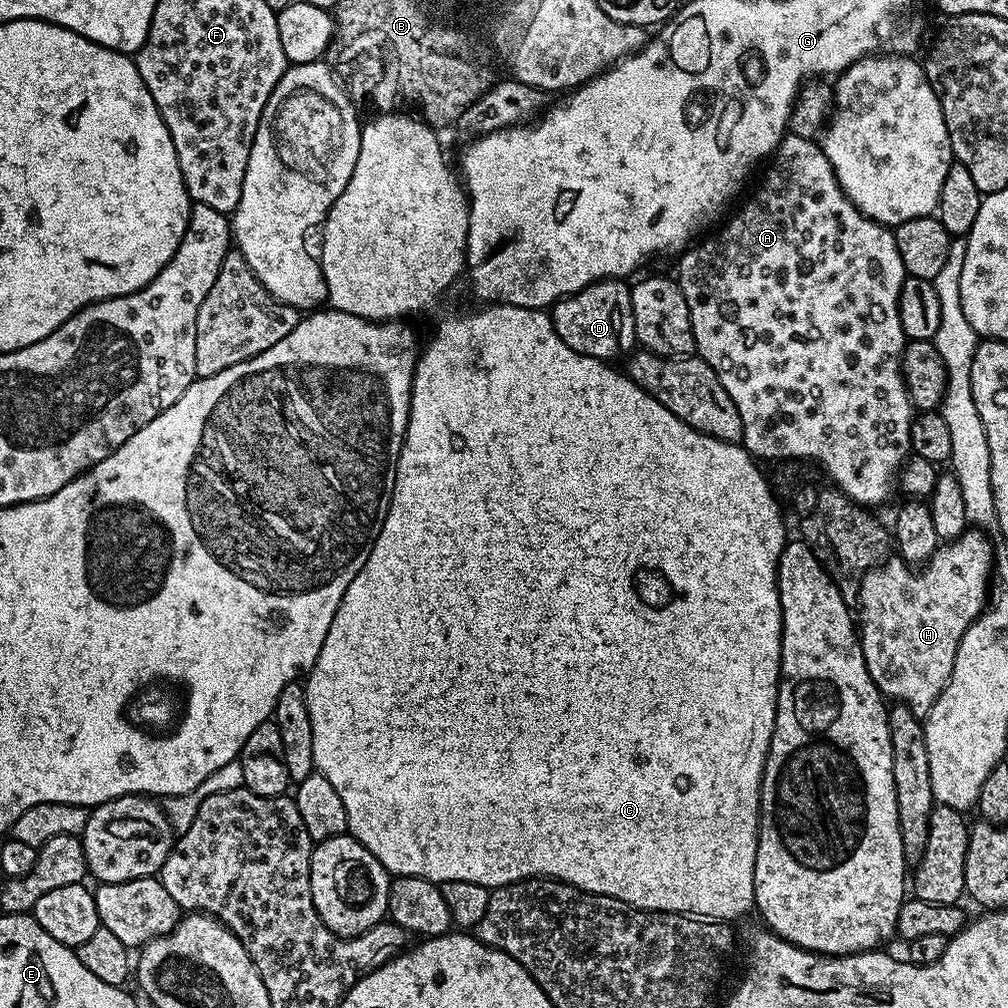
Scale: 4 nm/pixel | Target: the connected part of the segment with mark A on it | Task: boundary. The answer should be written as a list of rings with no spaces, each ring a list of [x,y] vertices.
[[[788,134],[788,135],[785,135],[785,137],[784,137],[784,139],[783,139],[783,140],[781,140],[781,141],[780,141],[780,145],[778,145],[778,147],[777,147],[777,148],[776,148],[776,151],[775,151],[775,152],[773,152],[773,153],[772,153],[772,155],[771,155],[771,157],[770,157],[770,159],[769,159],[769,160],[768,160],[768,161],[767,161],[767,164],[766,164],[766,167],[768,167],[768,173],[766,173],[766,174],[765,174],[765,176],[764,176],[764,181],[762,181],[762,182],[761,182],[761,184],[760,184],[760,189],[758,189],[758,190],[757,190],[757,192],[756,192],[756,193],[754,193],[754,194],[753,194],[753,196],[752,196],[752,197],[750,197],[750,198],[749,198],[749,200],[748,200],[748,201],[746,201],[746,202],[745,202],[745,204],[744,204],[744,205],[742,205],[742,206],[741,206],[741,208],[740,208],[740,213],[738,213],[738,214],[737,214],[737,216],[736,216],[736,217],[734,217],[734,218],[733,218],[733,220],[732,220],[732,221],[730,221],[730,222],[729,222],[729,224],[728,224],[728,225],[726,225],[726,226],[725,226],[725,228],[724,228],[724,229],[722,229],[722,230],[721,230],[721,232],[720,232],[720,233],[718,233],[718,234],[717,234],[717,236],[712,236],[712,237],[710,237],[710,238],[709,238],[709,240],[704,240],[704,241],[702,241],[702,242],[701,242],[701,244],[699,244],[699,242],[696,242],[696,243],[693,243],[693,244],[692,244],[692,245],[691,245],[691,247],[689,247],[689,248],[688,248],[688,249],[687,249],[687,251],[685,251],[685,252],[684,252],[684,253],[683,253],[683,255],[681,255],[681,256],[680,256],[680,257],[679,257],[679,260],[680,260],[680,259],[681,259],[681,260],[680,260],[680,276],[679,276],[679,275],[678,275],[678,283],[679,283],[679,285],[680,285],[680,289],[681,289],[681,290],[682,290],[682,294],[683,294],[683,295],[684,295],[684,297],[685,297],[685,298],[686,298],[686,306],[687,306],[687,307],[688,307],[688,309],[689,309],[689,310],[690,310],[690,322],[691,322],[691,323],[692,323],[692,333],[693,333],[693,334],[694,334],[694,342],[695,342],[695,343],[696,343],[696,351],[695,351],[695,355],[697,355],[697,356],[699,356],[699,357],[700,357],[700,359],[702,359],[702,360],[705,360],[705,362],[706,362],[706,363],[707,363],[707,364],[708,364],[708,365],[709,365],[709,366],[711,366],[711,367],[712,367],[712,369],[713,369],[713,370],[714,370],[714,374],[718,374],[718,382],[722,382],[722,386],[726,386],[726,394],[730,394],[730,398],[734,398],[734,406],[738,406],[738,414],[739,414],[739,415],[740,415],[740,417],[741,417],[741,418],[742,418],[742,426],[743,426],[743,427],[744,427],[744,438],[743,438],[743,441],[742,441],[742,444],[743,444],[743,447],[745,447],[745,448],[747,448],[747,449],[748,449],[748,453],[749,453],[749,454],[750,454],[750,455],[751,455],[751,456],[753,456],[753,457],[754,457],[754,458],[755,458],[755,459],[756,459],[756,460],[757,460],[757,461],[760,461],[760,462],[765,462],[765,461],[764,461],[764,460],[813,460],[813,462],[814,462],[814,463],[816,463],[816,464],[821,464],[821,466],[822,466],[822,467],[824,467],[824,472],[825,472],[825,474],[826,474],[826,475],[828,475],[828,476],[829,476],[829,478],[830,478],[830,479],[832,479],[832,480],[829,480],[829,481],[831,481],[831,483],[832,483],[832,484],[833,484],[833,485],[835,485],[835,487],[837,487],[837,488],[839,488],[839,489],[840,489],[840,491],[842,491],[842,492],[845,492],[845,493],[846,493],[846,495],[848,495],[848,497],[850,497],[850,498],[851,498],[851,500],[853,500],[853,502],[854,502],[854,503],[856,503],[856,504],[862,504],[862,505],[865,505],[865,506],[873,506],[873,505],[872,505],[872,504],[884,504],[884,503],[886,503],[886,502],[887,502],[887,500],[888,500],[888,499],[890,499],[890,498],[891,498],[891,496],[892,496],[892,488],[893,488],[893,492],[894,492],[894,485],[895,485],[895,484],[896,484],[896,483],[897,483],[897,480],[898,480],[898,473],[899,473],[899,471],[900,471],[900,467],[901,467],[901,466],[903,466],[903,464],[904,464],[904,462],[905,462],[905,460],[907,460],[907,459],[908,459],[908,457],[909,457],[909,455],[910,455],[910,453],[911,453],[911,452],[912,452],[912,421],[913,421],[913,419],[914,419],[914,409],[913,409],[913,406],[912,406],[912,399],[911,399],[911,398],[910,398],[910,397],[908,397],[908,391],[907,391],[907,390],[906,390],[906,386],[905,386],[905,385],[904,385],[904,375],[903,375],[903,374],[902,374],[902,370],[901,370],[901,369],[900,369],[900,355],[902,355],[902,354],[903,354],[903,352],[904,352],[904,345],[905,345],[905,343],[906,343],[906,337],[905,337],[905,334],[904,334],[904,331],[903,331],[903,330],[902,330],[902,322],[901,322],[901,321],[900,321],[900,315],[899,315],[899,314],[898,314],[898,298],[899,298],[899,297],[900,297],[900,291],[901,291],[901,290],[902,290],[902,286],[903,286],[903,285],[904,285],[904,277],[905,277],[905,275],[906,275],[906,273],[905,273],[905,270],[904,270],[904,267],[903,267],[903,266],[902,266],[902,254],[898,254],[898,246],[897,246],[897,245],[896,245],[896,233],[895,233],[895,231],[893,231],[893,229],[892,229],[892,228],[891,228],[891,227],[888,227],[888,226],[885,226],[885,225],[882,225],[882,224],[879,224],[879,223],[878,223],[878,222],[874,222],[874,221],[873,221],[873,220],[872,220],[872,219],[871,219],[871,218],[870,218],[870,217],[868,217],[868,216],[864,216],[864,215],[862,215],[862,213],[861,213],[861,212],[860,212],[860,211],[858,211],[858,210],[857,210],[857,208],[855,208],[855,206],[853,206],[853,204],[852,204],[852,203],[851,203],[851,202],[850,202],[850,198],[846,198],[846,194],[845,194],[845,193],[844,193],[844,191],[843,191],[843,190],[842,190],[842,186],[841,186],[841,185],[840,185],[840,183],[839,183],[839,182],[838,182],[838,178],[837,178],[837,177],[836,177],[836,175],[835,175],[835,174],[834,174],[834,170],[833,170],[833,169],[832,169],[832,167],[831,167],[831,166],[830,166],[830,162],[829,162],[829,161],[828,161],[828,159],[827,159],[827,158],[826,158],[826,154],[825,154],[825,153],[824,153],[824,150],[823,150],[823,147],[821,147],[821,145],[820,145],[820,144],[819,144],[819,143],[817,143],[817,141],[816,141],[816,140],[807,140],[807,139],[806,139],[806,138],[798,138],[798,137],[797,137],[797,136],[794,136],[794,135],[791,135],[791,134]]]

